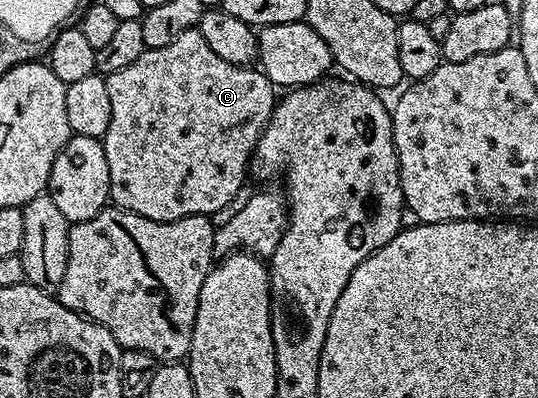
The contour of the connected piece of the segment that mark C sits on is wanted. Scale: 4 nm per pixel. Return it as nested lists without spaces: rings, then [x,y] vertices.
[[[199,28],[190,31],[182,31],[174,43],[166,43],[166,47],[157,49],[145,49],[130,67],[122,67],[122,71],[114,71],[107,74],[106,91],[110,91],[110,127],[106,127],[106,135],[102,139],[106,151],[106,167],[110,167],[110,191],[108,196],[111,204],[117,209],[125,209],[134,215],[142,215],[146,219],[155,221],[177,221],[183,217],[208,217],[214,211],[222,211],[230,199],[242,192],[244,176],[248,173],[248,164],[254,161],[256,144],[260,142],[262,131],[270,119],[278,100],[277,86],[270,83],[270,79],[261,73],[259,68],[247,65],[235,65],[226,63],[226,59],[220,56],[202,39]]]

